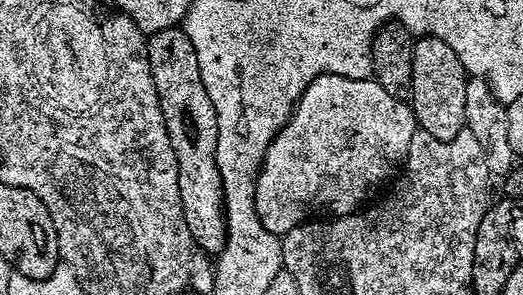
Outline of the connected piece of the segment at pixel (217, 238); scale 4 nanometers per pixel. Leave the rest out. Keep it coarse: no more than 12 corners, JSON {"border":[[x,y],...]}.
{"border":[[182,28],[146,39],[189,236],[223,251],[217,112]]}

